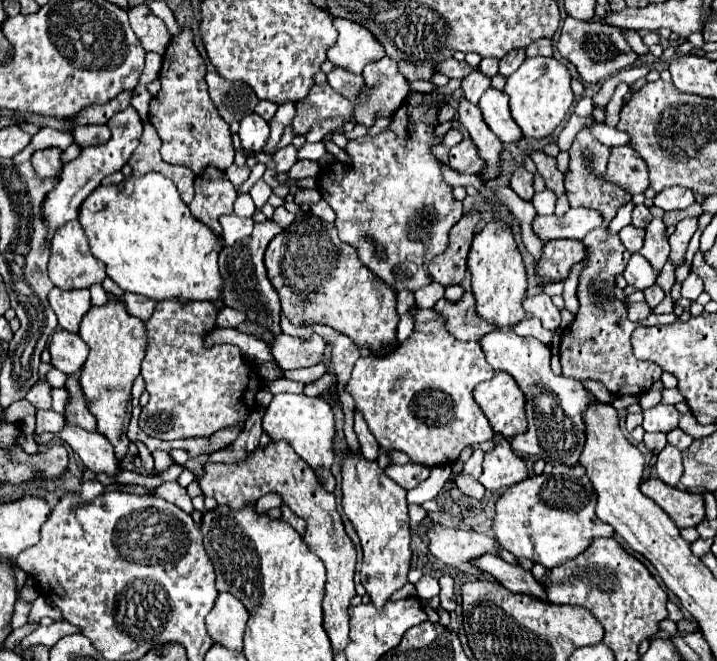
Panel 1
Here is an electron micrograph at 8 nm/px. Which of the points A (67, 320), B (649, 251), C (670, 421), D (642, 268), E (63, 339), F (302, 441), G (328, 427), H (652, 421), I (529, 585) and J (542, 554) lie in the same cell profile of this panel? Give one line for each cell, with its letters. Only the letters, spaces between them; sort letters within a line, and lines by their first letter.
A
B
C H
D
E
F G
I
J

